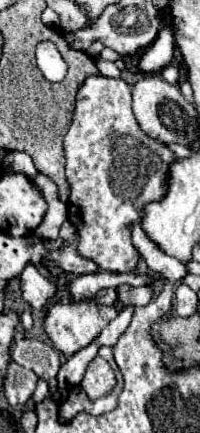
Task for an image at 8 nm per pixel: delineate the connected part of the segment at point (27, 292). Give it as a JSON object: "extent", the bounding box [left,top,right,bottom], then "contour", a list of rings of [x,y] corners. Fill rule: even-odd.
{"extent":[22,264,54,308],"contour":[[[28,264],[22,270],[22,294],[30,306],[44,308],[46,302],[54,296],[54,284],[36,270],[38,268],[34,264]]]}

